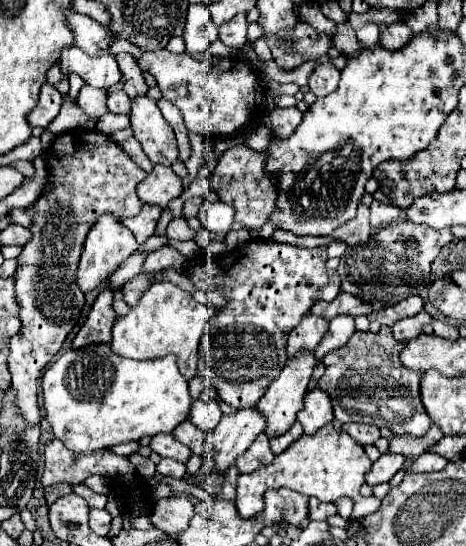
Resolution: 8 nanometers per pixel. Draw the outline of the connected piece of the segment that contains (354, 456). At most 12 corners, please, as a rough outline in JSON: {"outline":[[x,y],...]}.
{"outline":[[333,422],[273,464],[237,480],[237,512],[253,518],[271,488],[321,502],[359,500],[371,468]]}

